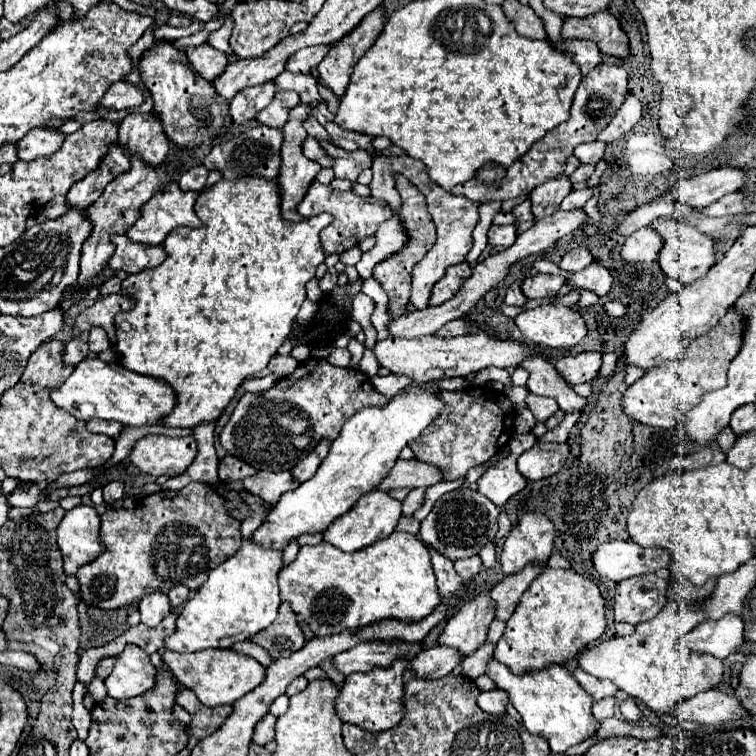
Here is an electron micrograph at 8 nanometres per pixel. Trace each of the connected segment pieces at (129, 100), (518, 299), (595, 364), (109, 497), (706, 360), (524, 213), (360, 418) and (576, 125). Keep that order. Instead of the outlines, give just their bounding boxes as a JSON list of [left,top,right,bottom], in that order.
[[96,82,144,110],[504,282,526,306],[554,352,602,386],[102,482,126,506],[624,308,744,430],[512,200,534,222],[254,384,444,550],[452,62,628,204]]

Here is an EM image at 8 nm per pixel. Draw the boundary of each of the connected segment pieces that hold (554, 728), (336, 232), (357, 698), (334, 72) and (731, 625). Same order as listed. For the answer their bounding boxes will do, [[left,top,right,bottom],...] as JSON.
[[486,660,600,752],[298,182,392,254],[334,660,406,734],[316,8,384,98],[680,614,744,658]]

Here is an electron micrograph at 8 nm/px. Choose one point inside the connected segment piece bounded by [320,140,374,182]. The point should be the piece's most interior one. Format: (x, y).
(348, 165)

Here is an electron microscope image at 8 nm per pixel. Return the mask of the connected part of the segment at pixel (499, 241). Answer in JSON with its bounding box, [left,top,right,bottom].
[488,224,516,248]

